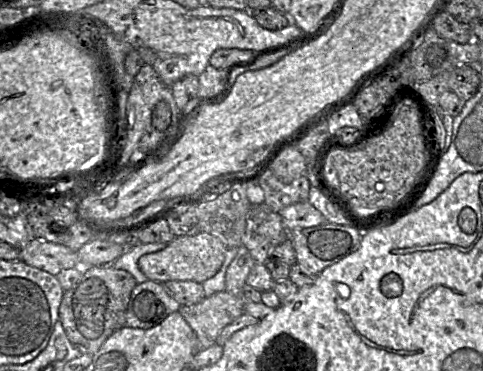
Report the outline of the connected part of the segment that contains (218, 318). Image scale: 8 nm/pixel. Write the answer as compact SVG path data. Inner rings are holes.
M240 246L236 256L226 270L225 289L205 297L197 304L181 306L178 310L196 334L198 351L213 345L220 332L244 313L243 287L246 285L246 278L255 264L248 249Z

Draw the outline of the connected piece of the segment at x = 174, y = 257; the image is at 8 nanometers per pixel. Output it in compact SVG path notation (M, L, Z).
M207 232L178 236L163 250L142 255L138 260L138 267L149 280L156 282L195 281L202 283L220 270L225 258L226 248L218 237Z

